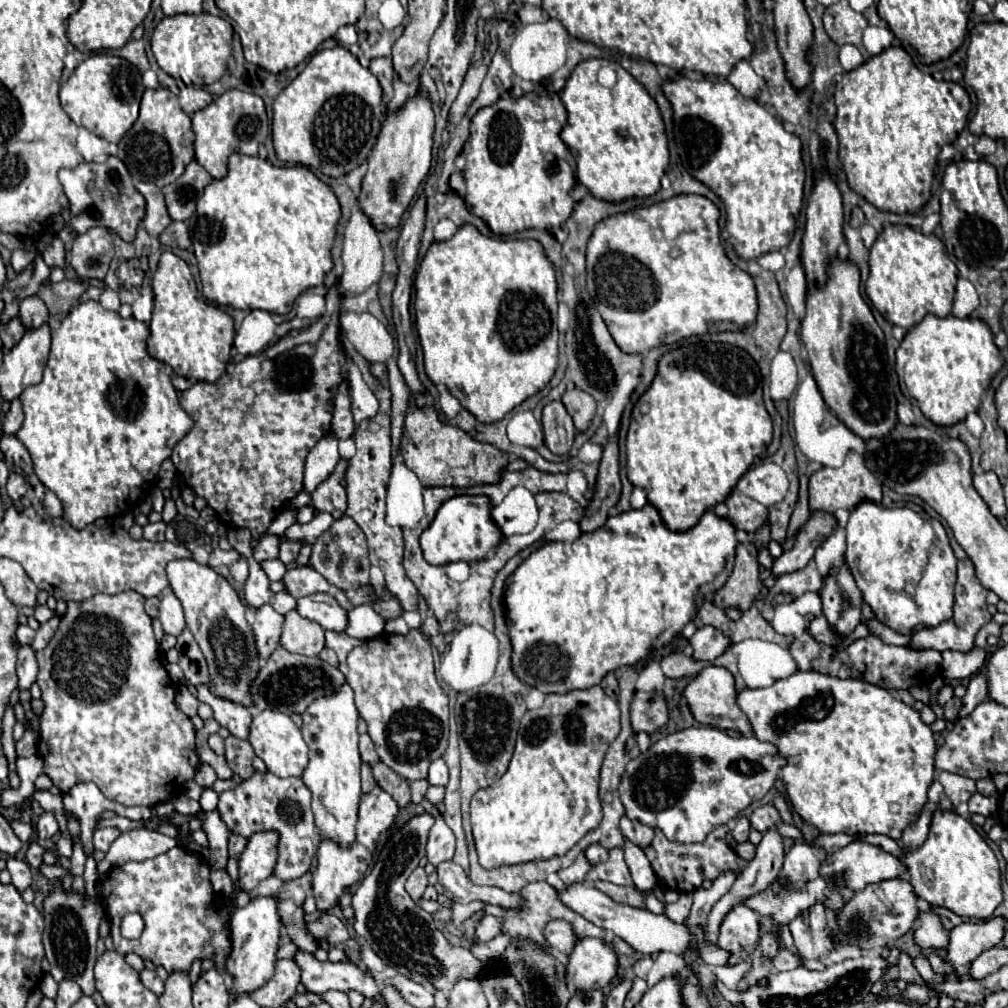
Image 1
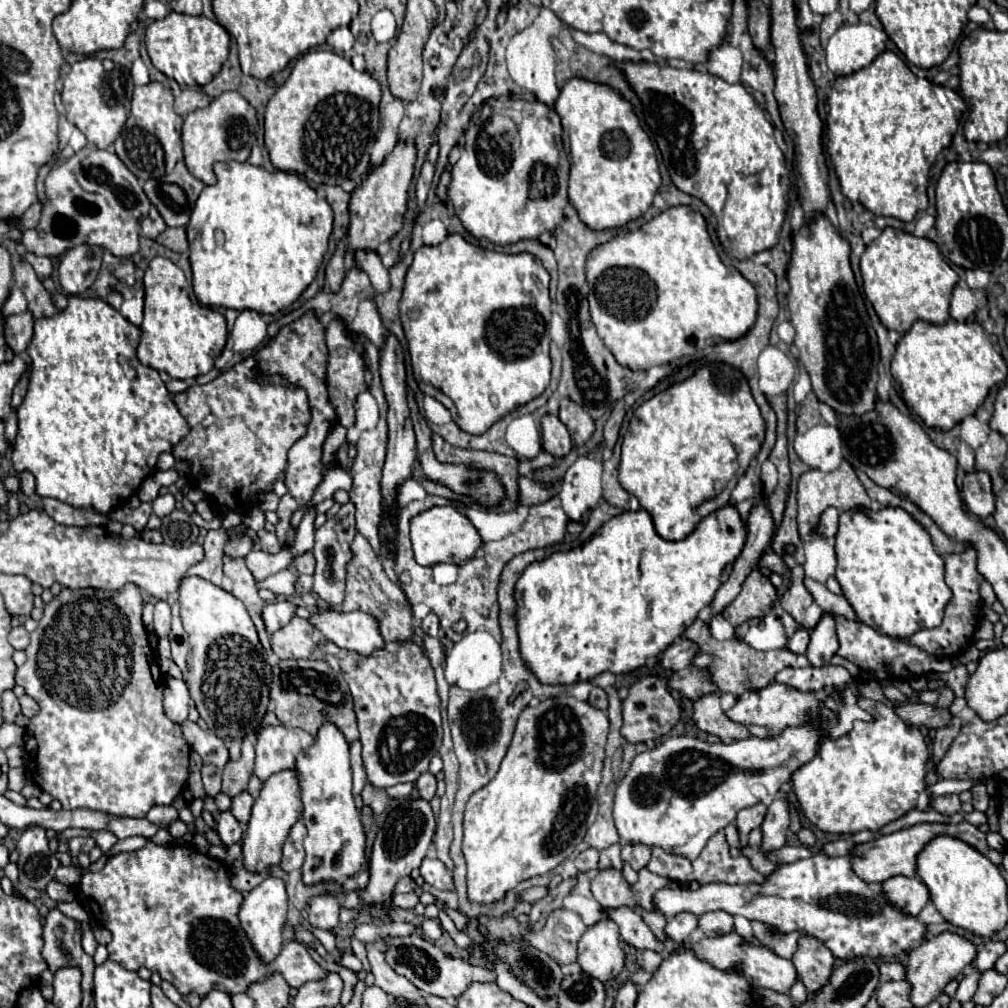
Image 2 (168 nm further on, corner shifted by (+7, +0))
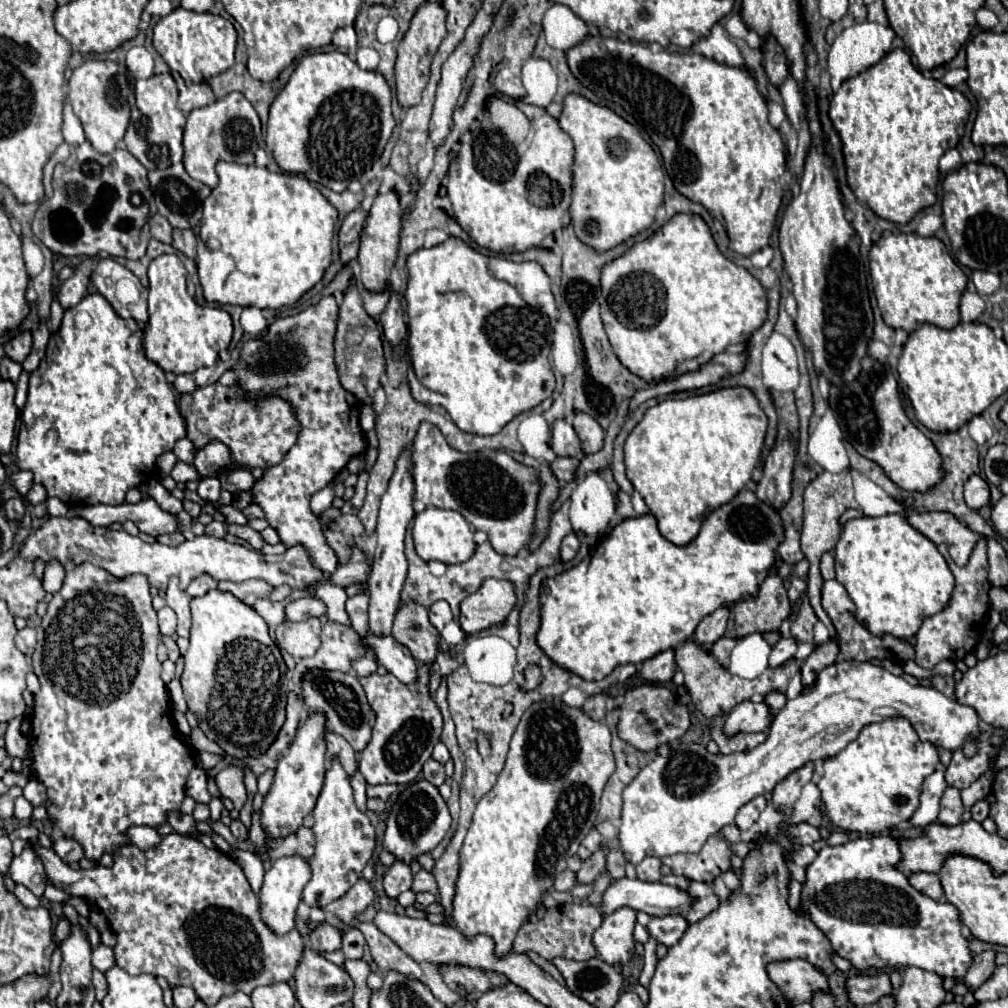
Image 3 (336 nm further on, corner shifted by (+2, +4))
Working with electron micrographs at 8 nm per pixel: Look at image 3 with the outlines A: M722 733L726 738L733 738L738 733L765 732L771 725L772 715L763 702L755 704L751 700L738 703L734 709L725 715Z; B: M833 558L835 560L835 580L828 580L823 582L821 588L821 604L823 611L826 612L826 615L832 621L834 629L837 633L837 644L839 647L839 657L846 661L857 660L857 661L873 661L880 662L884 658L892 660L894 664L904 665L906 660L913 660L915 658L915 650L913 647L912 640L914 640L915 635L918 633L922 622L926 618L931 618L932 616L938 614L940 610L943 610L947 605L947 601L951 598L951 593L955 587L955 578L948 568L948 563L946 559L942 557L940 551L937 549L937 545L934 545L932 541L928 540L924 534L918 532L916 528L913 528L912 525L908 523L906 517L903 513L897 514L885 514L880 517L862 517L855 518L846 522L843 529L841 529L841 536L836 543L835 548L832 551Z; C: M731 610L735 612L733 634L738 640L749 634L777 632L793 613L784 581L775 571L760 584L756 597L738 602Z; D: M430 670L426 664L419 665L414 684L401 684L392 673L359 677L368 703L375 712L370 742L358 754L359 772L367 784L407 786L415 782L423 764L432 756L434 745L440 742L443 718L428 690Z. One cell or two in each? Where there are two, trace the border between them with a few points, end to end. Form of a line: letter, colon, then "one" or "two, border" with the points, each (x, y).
A: one
B: two, border (835, 580), (854, 604), (853, 616), (863, 626), (875, 635), (890, 634), (910, 640)
C: one
D: one

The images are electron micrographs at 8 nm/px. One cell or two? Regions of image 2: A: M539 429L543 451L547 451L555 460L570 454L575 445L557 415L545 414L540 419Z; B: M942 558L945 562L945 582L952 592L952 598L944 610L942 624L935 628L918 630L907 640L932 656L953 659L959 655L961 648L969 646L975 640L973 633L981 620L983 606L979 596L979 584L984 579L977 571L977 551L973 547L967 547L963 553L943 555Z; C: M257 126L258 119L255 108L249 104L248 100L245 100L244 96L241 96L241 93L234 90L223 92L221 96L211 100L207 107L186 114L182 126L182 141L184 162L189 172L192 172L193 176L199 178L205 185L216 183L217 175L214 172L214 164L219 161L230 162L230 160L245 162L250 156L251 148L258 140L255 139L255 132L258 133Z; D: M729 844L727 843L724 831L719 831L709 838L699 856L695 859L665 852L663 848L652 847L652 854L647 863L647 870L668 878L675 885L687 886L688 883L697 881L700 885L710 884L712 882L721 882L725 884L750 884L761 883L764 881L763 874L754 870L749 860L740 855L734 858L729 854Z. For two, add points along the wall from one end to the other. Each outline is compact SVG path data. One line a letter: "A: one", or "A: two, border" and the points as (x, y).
A: one
B: one
C: one
D: one

